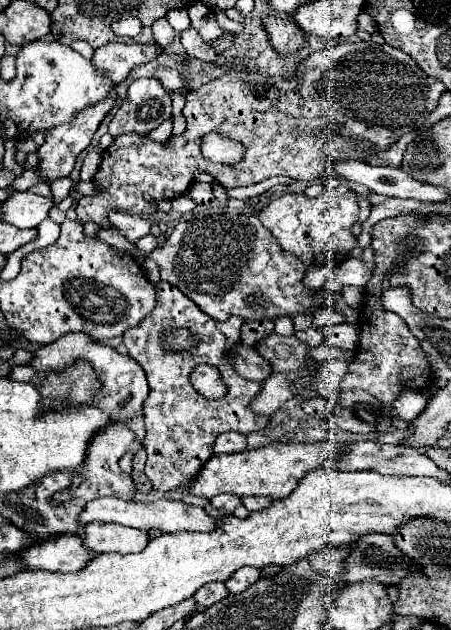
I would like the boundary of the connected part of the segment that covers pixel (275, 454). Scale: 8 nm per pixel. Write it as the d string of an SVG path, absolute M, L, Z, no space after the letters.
M321 441L321 443L273 443L251 451L241 451L233 455L213 455L203 469L199 471L197 479L191 481L189 491L191 495L199 495L211 499L219 493L233 493L237 497L247 495L261 495L271 499L283 499L293 493L297 483L303 479L307 471L329 467L329 461L341 453L345 445Z

